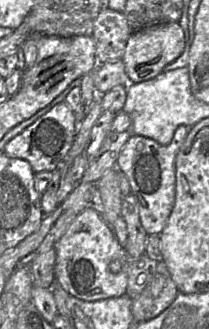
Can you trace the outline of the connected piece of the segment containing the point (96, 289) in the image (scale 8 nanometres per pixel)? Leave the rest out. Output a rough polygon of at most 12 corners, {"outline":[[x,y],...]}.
{"outline":[[84,209],[55,245],[56,281],[85,301],[127,293],[130,257]]}

